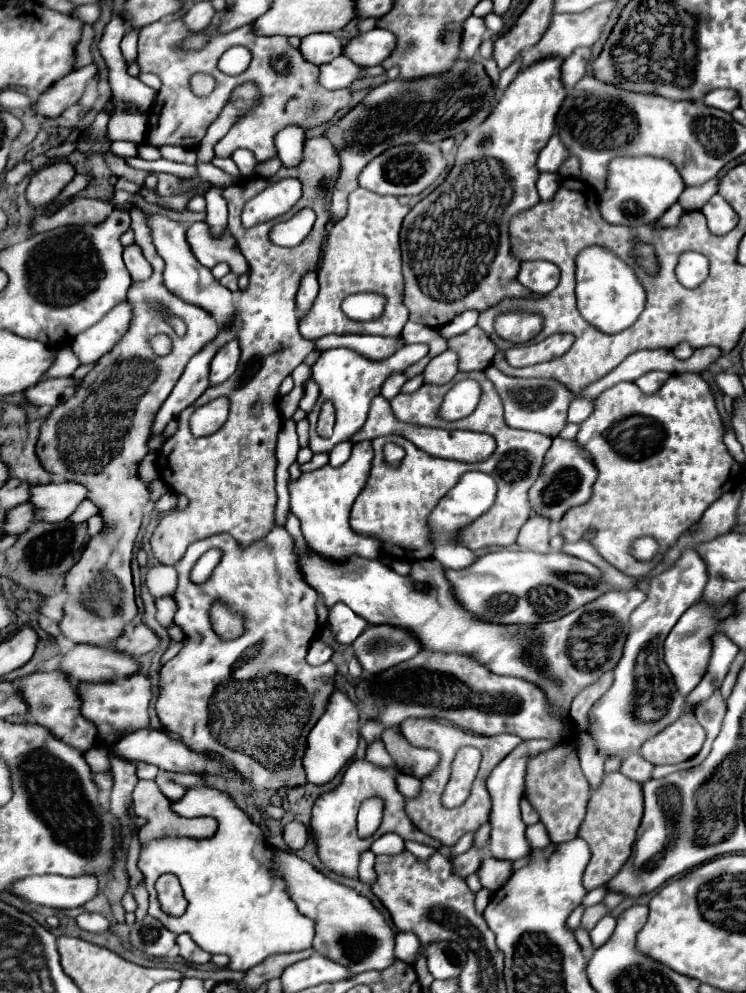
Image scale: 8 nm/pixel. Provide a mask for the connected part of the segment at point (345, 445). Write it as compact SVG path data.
M348 440L337 444L329 453L329 464L333 467L338 467L346 462L352 451L353 443Z

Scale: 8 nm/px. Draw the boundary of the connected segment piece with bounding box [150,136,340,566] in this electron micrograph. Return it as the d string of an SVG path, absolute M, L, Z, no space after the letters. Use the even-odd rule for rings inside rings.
M310 138L306 144L304 162L300 166L282 166L272 178L252 176L222 190L230 212L228 230L236 238L238 248L250 266L250 284L244 292L240 292L238 300L238 316L242 318L238 342L242 356L232 380L210 386L192 406L178 414L178 432L166 440L158 454L160 478L174 492L186 494L188 498L188 506L184 510L176 508L168 512L150 538L154 558L160 564L174 566L184 556L186 548L204 536L228 532L242 548L246 548L248 544L262 540L274 526L276 436L282 426L282 416L278 410L278 388L282 380L316 348L314 342L306 340L298 332L298 316L294 312L296 292L300 288L302 276L318 268L320 248L326 238L326 224L330 222L330 188L336 186L340 176L340 158L328 138ZM280 178L298 178L304 190L298 204L288 214L284 214L284 220L290 220L302 208L312 208L316 212L316 224L312 232L300 246L294 248L282 248L270 242L268 232L274 224L280 222L278 218L250 230L242 228L240 224L242 206ZM218 396L230 398L230 416L226 424L206 438L196 438L192 432L186 432L190 414Z

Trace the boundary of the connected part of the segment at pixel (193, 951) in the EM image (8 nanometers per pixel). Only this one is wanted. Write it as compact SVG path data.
M180 934L178 940L176 940L176 944L180 948L180 956L184 960L192 962L192 964L204 964L204 962L210 962L210 958L212 958L212 954L204 952L202 948L198 948L198 944L192 942L188 934Z

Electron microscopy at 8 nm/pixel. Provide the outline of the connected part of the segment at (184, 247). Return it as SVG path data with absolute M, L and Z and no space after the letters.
M144 210L144 216L146 216L146 224L150 228L150 234L152 234L152 242L158 250L158 254L164 258L166 262L166 270L164 270L164 284L166 288L180 296L182 300L190 302L190 304L196 304L208 312L212 312L212 316L216 318L216 322L220 324L220 328L224 328L226 324L230 324L234 320L234 302L232 302L232 292L228 288L224 288L208 268L204 268L202 264L196 264L196 258L192 256L192 252L188 252L188 242L184 240L184 232L186 232L186 226L176 222L176 220L170 220L168 216L164 214L156 214L156 212L148 212Z

